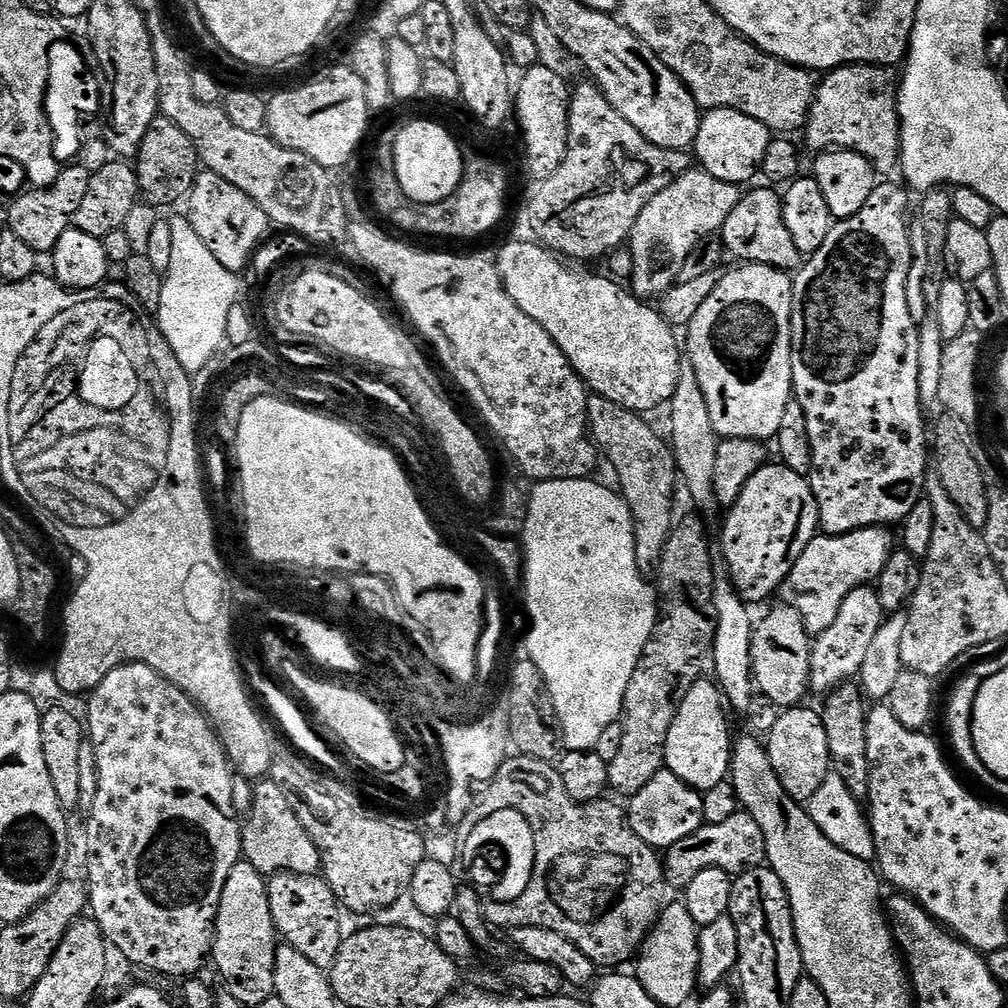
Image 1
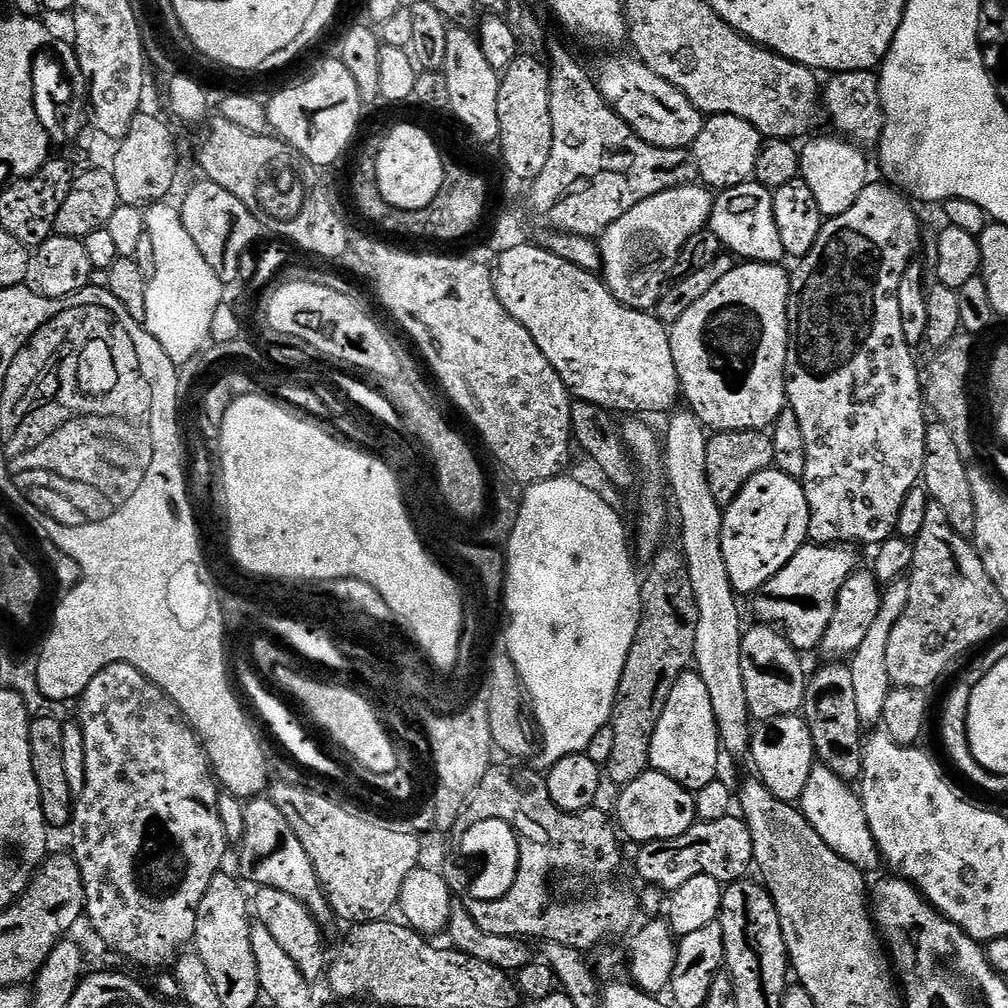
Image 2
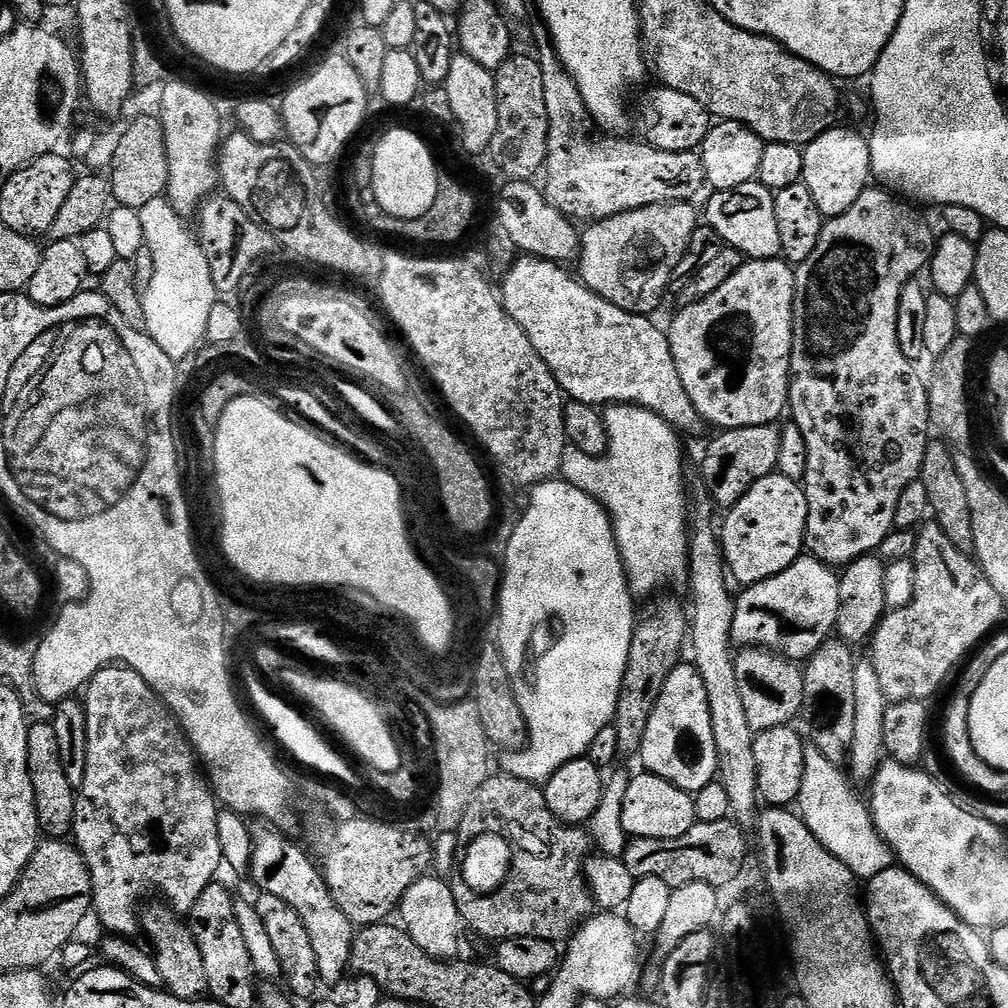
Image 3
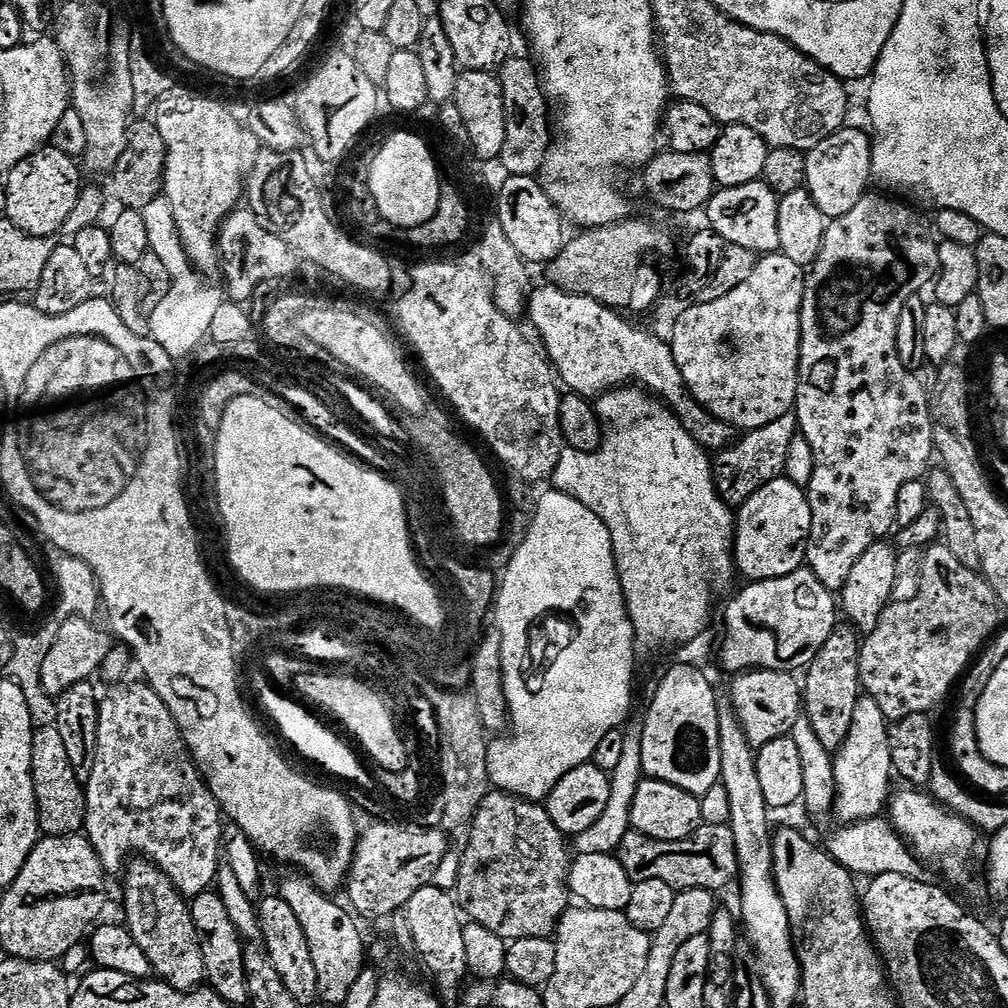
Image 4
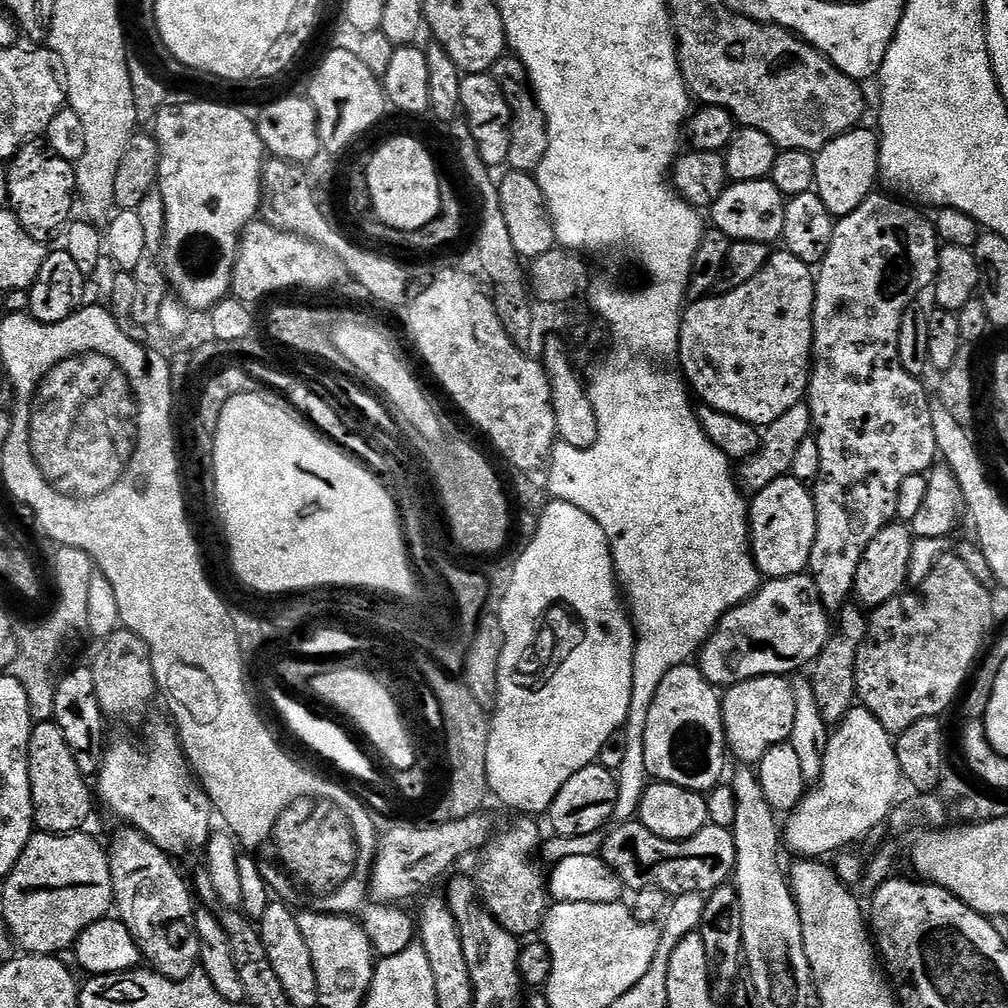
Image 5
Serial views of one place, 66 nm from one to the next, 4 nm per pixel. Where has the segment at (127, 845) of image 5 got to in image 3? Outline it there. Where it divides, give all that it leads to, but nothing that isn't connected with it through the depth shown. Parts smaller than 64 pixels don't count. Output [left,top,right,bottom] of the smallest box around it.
[140,902,209,1000]

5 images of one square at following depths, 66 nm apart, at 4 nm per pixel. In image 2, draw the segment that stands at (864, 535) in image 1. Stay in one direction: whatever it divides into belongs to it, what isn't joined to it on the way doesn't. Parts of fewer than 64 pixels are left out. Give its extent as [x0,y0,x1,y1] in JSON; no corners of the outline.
[751,544,857,654]

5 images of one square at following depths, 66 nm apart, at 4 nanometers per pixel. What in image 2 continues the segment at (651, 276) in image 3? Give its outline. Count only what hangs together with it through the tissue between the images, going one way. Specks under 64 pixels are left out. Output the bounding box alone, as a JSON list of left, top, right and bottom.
[598,183,713,312]

